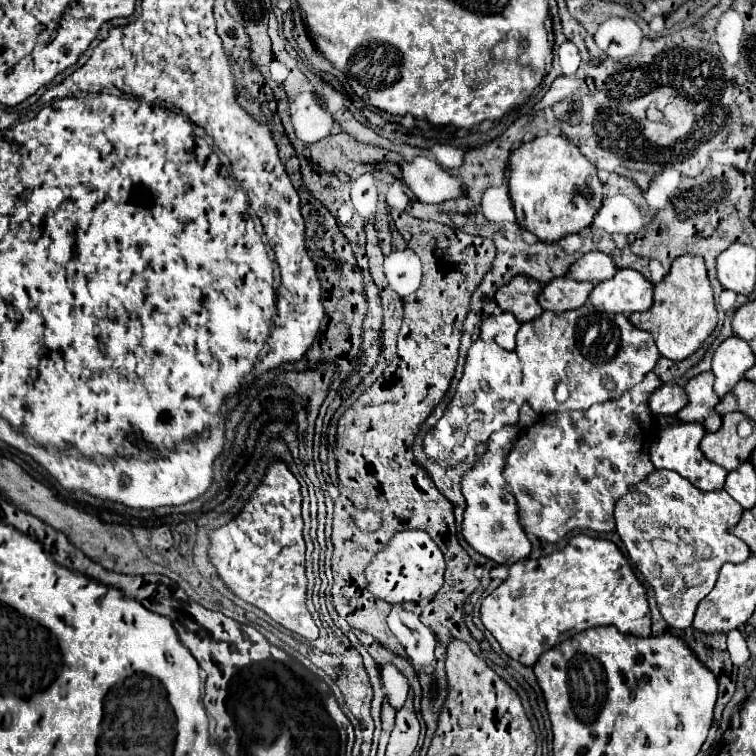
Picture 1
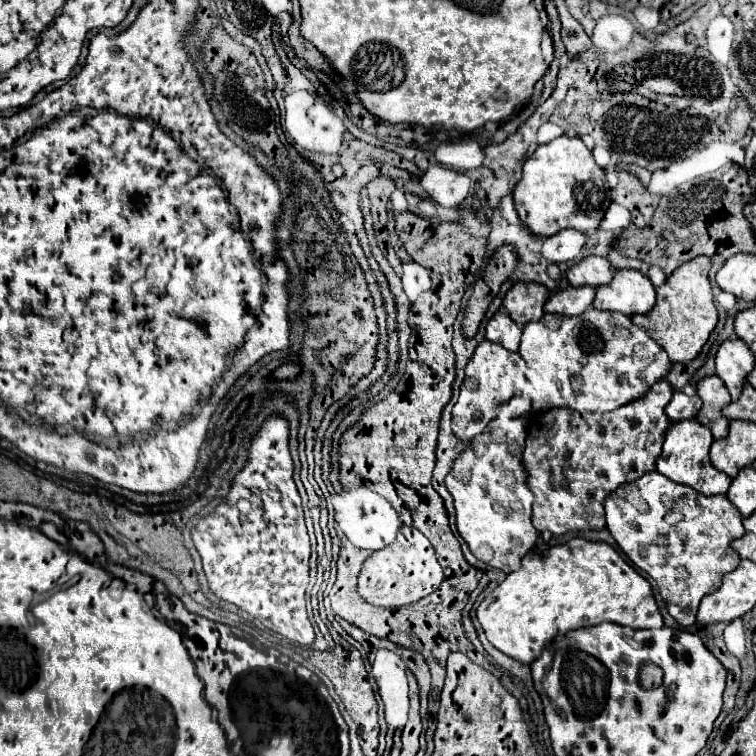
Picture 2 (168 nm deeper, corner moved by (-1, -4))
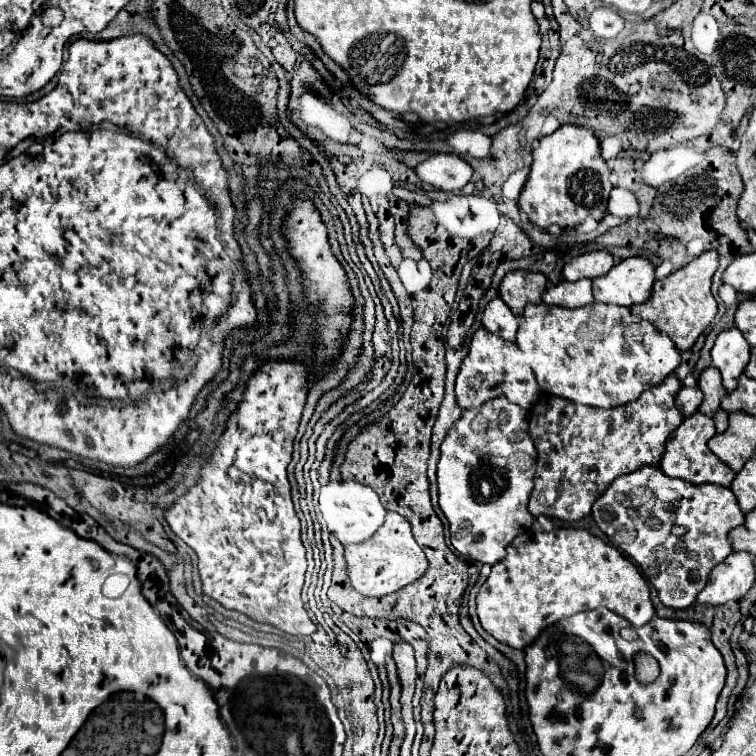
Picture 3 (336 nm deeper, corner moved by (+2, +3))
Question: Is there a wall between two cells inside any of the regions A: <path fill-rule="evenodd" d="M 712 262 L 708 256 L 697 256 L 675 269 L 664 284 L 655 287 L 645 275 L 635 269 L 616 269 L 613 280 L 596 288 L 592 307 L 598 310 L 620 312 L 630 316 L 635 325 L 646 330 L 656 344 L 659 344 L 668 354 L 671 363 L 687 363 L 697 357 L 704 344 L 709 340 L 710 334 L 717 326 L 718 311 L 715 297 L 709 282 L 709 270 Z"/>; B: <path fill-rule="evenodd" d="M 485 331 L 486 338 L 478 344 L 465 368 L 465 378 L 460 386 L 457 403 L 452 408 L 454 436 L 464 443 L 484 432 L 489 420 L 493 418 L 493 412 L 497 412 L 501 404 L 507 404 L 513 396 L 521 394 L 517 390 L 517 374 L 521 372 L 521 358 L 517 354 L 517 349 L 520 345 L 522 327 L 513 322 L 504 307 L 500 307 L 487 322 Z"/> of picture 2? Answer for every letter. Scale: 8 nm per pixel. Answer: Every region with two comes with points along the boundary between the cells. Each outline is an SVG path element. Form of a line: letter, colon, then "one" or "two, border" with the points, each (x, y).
A: two, border (656, 287), (654, 305), (647, 313), (634, 314), (631, 317)
B: two, border (485, 339), (500, 343), (506, 349), (516, 352)

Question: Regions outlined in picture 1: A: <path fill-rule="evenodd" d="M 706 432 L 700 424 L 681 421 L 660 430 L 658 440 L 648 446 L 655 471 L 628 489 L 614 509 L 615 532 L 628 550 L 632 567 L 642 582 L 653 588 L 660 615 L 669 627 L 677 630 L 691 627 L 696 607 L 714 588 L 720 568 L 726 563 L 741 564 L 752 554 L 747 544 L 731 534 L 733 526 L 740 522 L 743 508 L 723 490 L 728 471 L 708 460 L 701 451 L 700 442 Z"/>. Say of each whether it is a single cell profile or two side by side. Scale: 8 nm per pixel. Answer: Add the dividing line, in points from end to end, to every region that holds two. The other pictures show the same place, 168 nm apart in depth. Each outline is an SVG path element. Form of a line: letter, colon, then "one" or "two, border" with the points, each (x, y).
A: two, border (655, 470), (668, 469), (675, 471), (684, 478), (689, 479), (700, 489), (722, 489)

